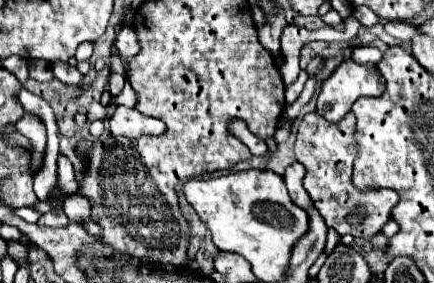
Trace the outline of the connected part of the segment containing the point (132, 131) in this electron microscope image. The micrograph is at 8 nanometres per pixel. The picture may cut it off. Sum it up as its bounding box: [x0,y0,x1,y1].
[110,107,166,139]

